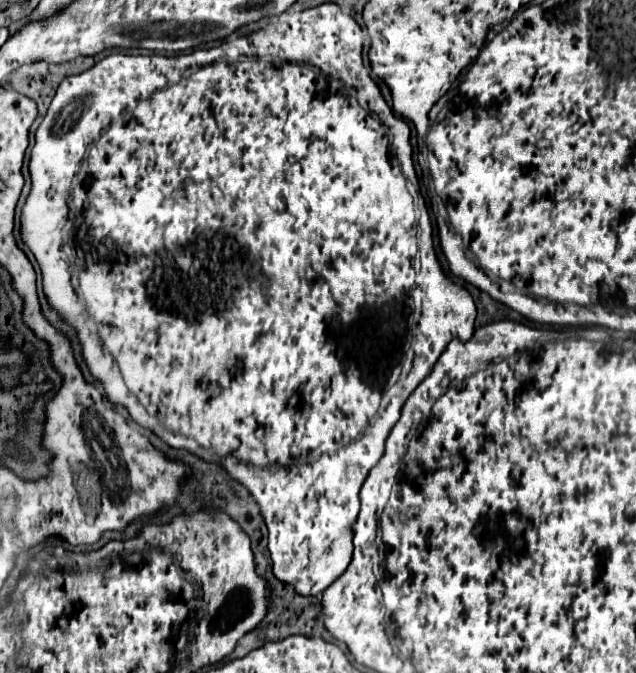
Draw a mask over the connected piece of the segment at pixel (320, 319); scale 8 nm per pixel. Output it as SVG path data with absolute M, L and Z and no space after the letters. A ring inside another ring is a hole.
M322 3L318 7L306 9L300 15L280 15L280 19L270 23L268 27L258 29L250 35L240 35L212 49L194 49L190 53L180 55L112 53L88 71L66 77L60 83L46 117L36 129L36 143L32 147L32 157L28 163L32 189L22 207L20 217L22 241L28 245L28 249L34 253L40 265L42 287L48 305L60 315L60 319L66 325L78 331L82 357L88 369L92 369L92 375L98 381L102 381L108 401L126 407L132 421L140 423L140 427L144 429L150 429L174 449L186 449L196 455L198 443L204 449L200 459L212 461L212 453L222 457L218 459L218 465L222 465L234 481L242 483L260 507L260 515L268 527L268 549L274 563L274 575L280 581L292 585L300 595L314 597L320 597L322 591L346 571L352 559L352 525L356 523L360 509L358 493L364 479L368 477L368 471L384 455L382 445L400 418L402 406L418 387L418 383L430 373L430 369L434 369L436 361L440 359L440 355L452 339L468 341L472 337L476 319L476 305L472 301L472 295L462 285L454 283L438 263L432 245L430 219L420 221L416 225L414 201L404 181L404 177L408 181L418 181L412 167L408 125L400 117L392 115L389 105L386 105L386 109L376 109L376 105L368 101L366 109L358 99L358 93L362 89L364 97L378 99L382 103L381 91L370 77L370 45L370 37L365 27L363 29L350 15L344 15L336 3ZM380 121L390 129L392 145L396 147L396 141L400 141L400 165L396 157L392 157L392 149L388 149L388 131L384 129L384 125L380 125ZM70 192L76 217L70 245L80 253L82 259L78 283L90 319L94 319L100 325L98 335L102 345L80 323L82 307L76 303L76 293L70 283L70 265L66 263L62 253L62 227L68 215ZM406 291L409 291L413 309L408 309L410 305L402 297L406 295ZM396 313L413 313L416 317L414 325L398 327L394 319Z

